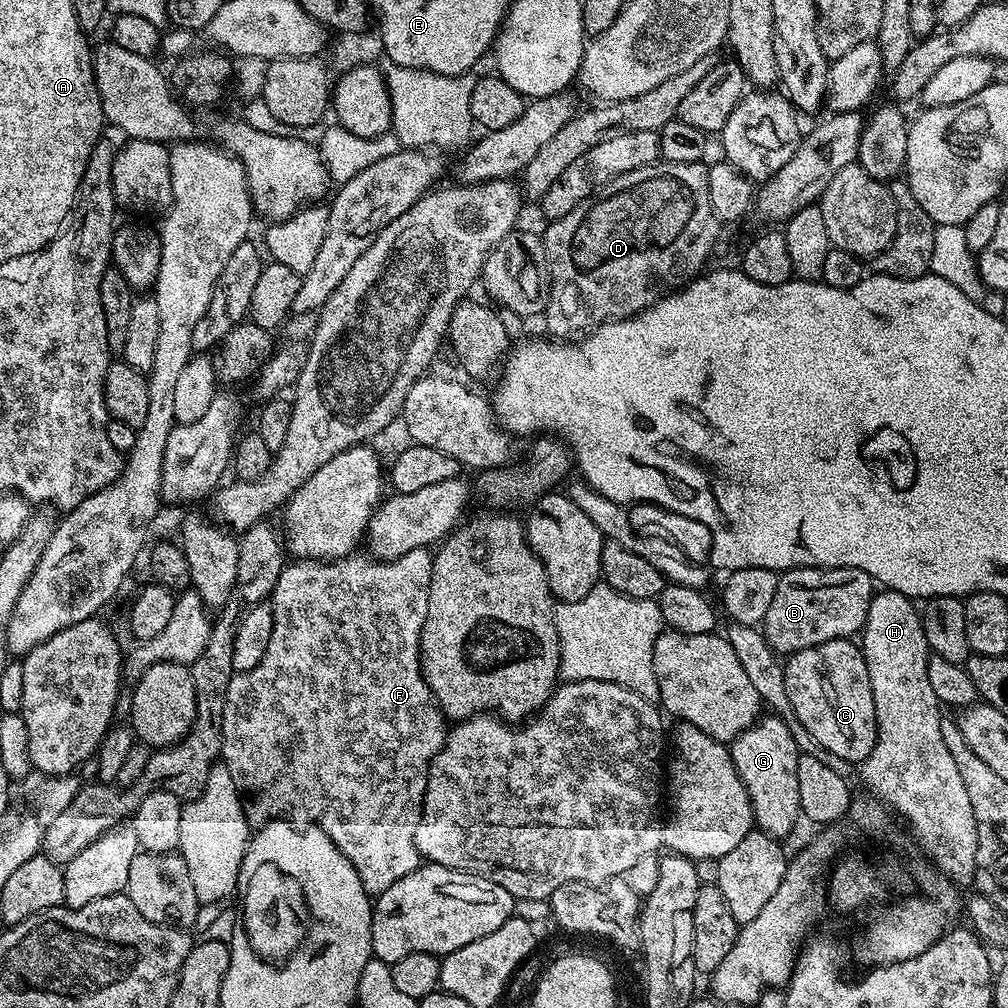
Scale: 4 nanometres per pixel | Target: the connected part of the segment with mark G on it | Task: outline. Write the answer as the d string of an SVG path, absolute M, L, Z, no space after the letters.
M765 715L763 718L751 724L743 734L734 741L731 741L732 764L736 767L736 776L744 783L748 791L747 803L752 805L752 818L755 827L767 836L773 836L775 840L783 841L796 828L796 823L801 823L802 813L798 802L798 762L800 761L801 749L796 749L796 740L788 729L784 720L776 716Z

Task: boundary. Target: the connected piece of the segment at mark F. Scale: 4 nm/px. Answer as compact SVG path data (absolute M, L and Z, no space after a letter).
M419 548L419 549L418 549L418 550L410 550L410 554L402 554L402 555L401 555L401 556L399 556L399 557L398 557L398 558L394 558L394 559L393 559L393 560L389 560L389 561L387 561L387 560L378 560L378 559L375 559L375 558L373 558L373 557L372 557L372 556L371 556L371 555L368 555L368 554L363 554L363 555L364 555L364 556L360 556L360 555L361 555L361 554L353 554L353 555L351 555L351 556L345 556L345 557L343 557L343 558L337 558L337 559L334 559L334 560L329 560L329 561L327 561L327 562L304 562L304 563L301 563L301 564L300 564L300 565L299 565L299 567L300 567L300 569L296 569L296 568L292 568L292 567L289 567L289 568L288 568L288 569L287 569L287 571L285 571L285 573L284 573L284 575L283 575L283 577L282 577L282 588L285 588L285 590L286 590L286 591L288 591L288 593L284 593L284 592L283 592L283 590L280 590L280 591L277 591L277 592L276 592L276 593L275 593L275 596L274 596L274 605L273 605L273 612L274 612L274 630L273 630L273 631L272 631L272 633L271 633L271 634L270 634L270 642L269 642L269 643L268 643L268 645L267 645L267 646L266 646L266 654L262 654L262 662L258 662L258 666L254 666L254 670L246 670L246 671L245 671L245 672L238 672L238 673L235 673L235 675L233 675L233 677L232 677L232 681L231 681L231 682L230 682L230 686L229 686L229 687L228 687L228 689L227 689L227 690L226 690L226 694L225 694L225 695L224 695L224 710L223 710L223 713L222 713L222 731L223 731L223 734L224 734L224 747L223 747L223 749L222 749L222 760L223 760L223 763L225 763L225 764L227 764L227 765L228 765L228 768L229 768L229 770L230 770L230 774L232 774L232 775L233 775L233 777L234 777L234 778L235 778L235 780L236 780L236 782L237 782L237 784L238 784L238 785L239 785L239 787L240 787L240 788L241 788L241 789L243 789L243 791L244 791L244 792L245 792L245 793L247 793L247 791L248 791L248 792L249 792L249 794L250 794L250 795L252 795L252 805L251 805L251 804L250 804L250 803L249 803L249 804L248 804L248 805L247 805L247 808L246 808L246 811L247 811L247 818L248 818L248 820L249 820L249 821L252 821L252 822L255 822L255 820L260 820L260 821L259 821L259 822L267 822L267 821L269 821L269 820L271 820L271 819L273 819L273 818L280 818L280 817L283 817L283 816L284 816L284 815L285 815L285 814L292 814L292 813L288 813L288 812L292 812L292 811L296 811L296 812L305 812L305 814L306 814L306 815L308 815L308 816L309 816L309 818L310 818L310 819L312 819L312 820L309 820L309 821L312 821L312 822L318 822L318 824L319 824L319 827L321 827L321 828L323 828L323 830L324 830L324 833L325 833L325 834L327 834L327 835L328 835L328 836L329 836L329 838L331 838L331 839L332 839L332 841L333 841L333 842L335 842L335 844L339 844L339 845L340 845L340 852L341 852L341 853L342 853L342 854L346 854L346 858L350 858L350 862L351 862L351 863L352 863L352 864L353 864L353 866L354 866L354 867L355 867L355 868L357 868L357 870L358 870L358 871L359 871L359 872L360 872L360 877L361 877L361 878L362 878L362 882L363 882L363 883L364 883L364 888L365 888L365 890L366 890L366 891L367 891L367 892L368 892L368 893L369 893L369 894L379 894L379 893L382 893L382 892L384 892L384 891L385 891L385 890L386 890L386 889L388 889L388 888L389 888L389 887L390 887L390 886L394 886L394 882L398 882L398 878L402 878L402 877L403 877L403 876L405 876L405 875L406 875L406 874L410 874L410 873L411 873L411 872L412 872L412 871L413 871L413 870L415 870L415 869L416 869L416 868L419 868L419 867L421 867L421 864L422 864L422 857L421 857L421 855L420 855L420 851L419 851L419 850L418 850L418 846L417 846L417 845L416 845L416 842L415 842L415 840L414 840L414 834L415 834L415 831L416 831L416 830L418 830L418 822L419 822L419 821L420 821L420 819L421 819L421 818L422 818L422 806L423 806L423 805L424 805L424 795L425 795L425 794L426 794L426 782L427 782L427 781L428 781L428 771L429 771L429 770L430 770L430 766L431 766L431 765L432 765L432 760L433 760L433 758L434 758L434 757L435 757L435 756L437 756L437 755L438 755L438 754L439 754L439 753L440 753L440 749L441 749L441 748L443 748L443 747L444 747L444 738L445 738L445 735L446 735L446 727L445 727L445 728L444 728L444 724L445 724L445 725L446 725L446 717L445 717L445 715L444 715L444 713L443 713L443 712L441 712L441 711L440 711L440 708L439 708L439 707L438 707L438 705L436 705L436 699L434 699L434 697L432 697L432 691L431 691L431 690L430 690L430 686L429 686L429 685L428 685L428 683L427 683L427 682L426 682L426 678L425 678L425 677L424 677L424 669L423 669L423 667L422 667L422 653L421 653L421 651L420 651L420 635L421 635L421 634L422 634L422 626L423 626L423 625L424 625L424 623L425 623L425 622L426 622L426 610L427 610L427 609L428 609L428 599L429 599L429 598L430 598L430 582L431 582L431 581L432 581L432 562L433 562L433 559L434 559L434 556L433 556L433 553L432 553L432 552L431 552L431 551L429 551L429 549L428 549L428 548Z

